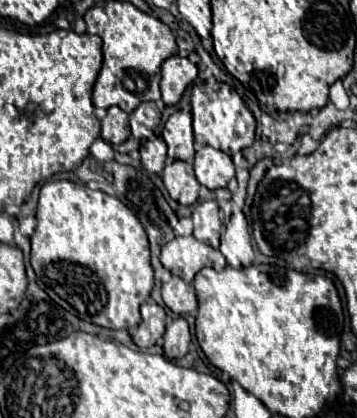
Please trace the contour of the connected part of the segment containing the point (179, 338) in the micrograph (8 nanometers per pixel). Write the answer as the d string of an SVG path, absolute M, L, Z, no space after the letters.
M175 318L169 326L167 326L167 332L163 336L165 344L163 344L163 350L165 350L165 356L169 360L181 360L187 352L189 352L189 344L191 344L191 332L189 332L189 324L185 318Z

